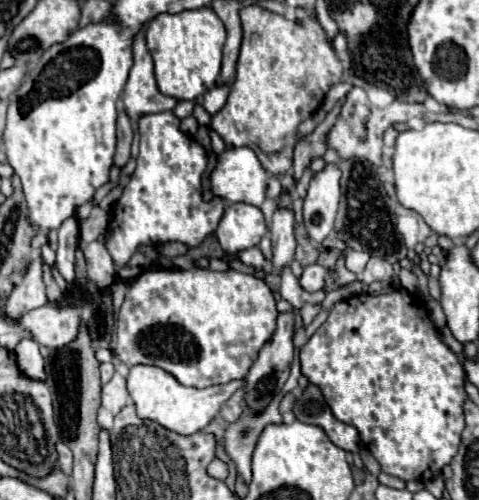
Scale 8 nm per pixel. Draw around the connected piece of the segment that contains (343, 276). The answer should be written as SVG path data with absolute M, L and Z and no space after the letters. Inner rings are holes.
M344 256L338 260L338 286L348 286L348 284L352 284L352 282L356 282L358 280L358 276L354 274L354 272L348 272L346 268L344 268Z

